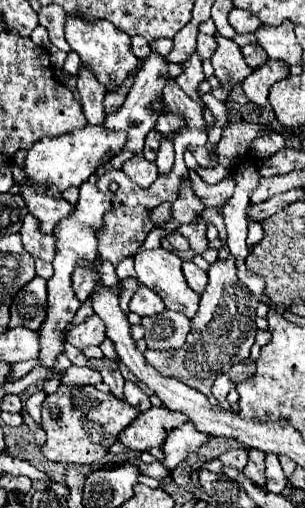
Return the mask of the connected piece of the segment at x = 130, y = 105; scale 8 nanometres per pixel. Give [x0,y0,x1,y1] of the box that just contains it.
[104,52,170,154]

